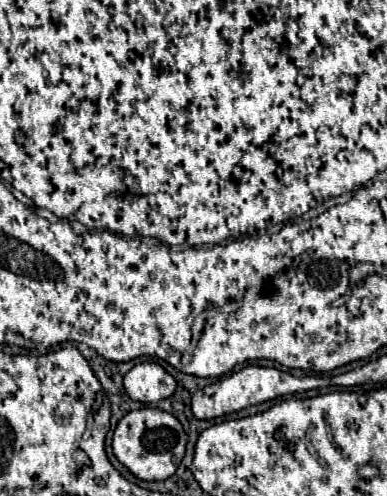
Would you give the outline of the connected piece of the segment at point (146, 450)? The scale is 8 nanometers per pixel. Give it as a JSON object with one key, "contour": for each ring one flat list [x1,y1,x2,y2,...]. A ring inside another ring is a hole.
{"contour":[[139,408,125,414,113,432,113,454,141,480,167,480,179,468,187,450,187,432,181,422,159,408]]}

